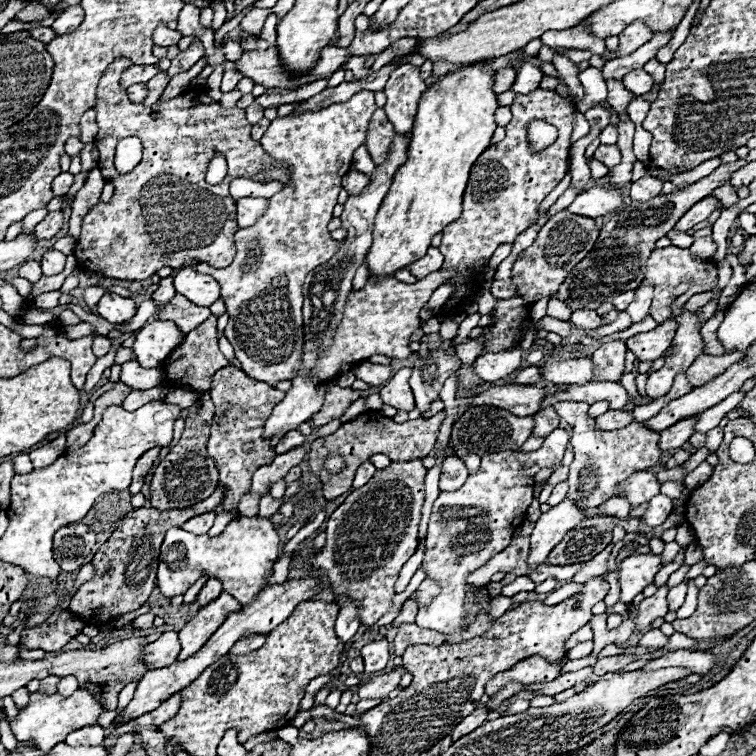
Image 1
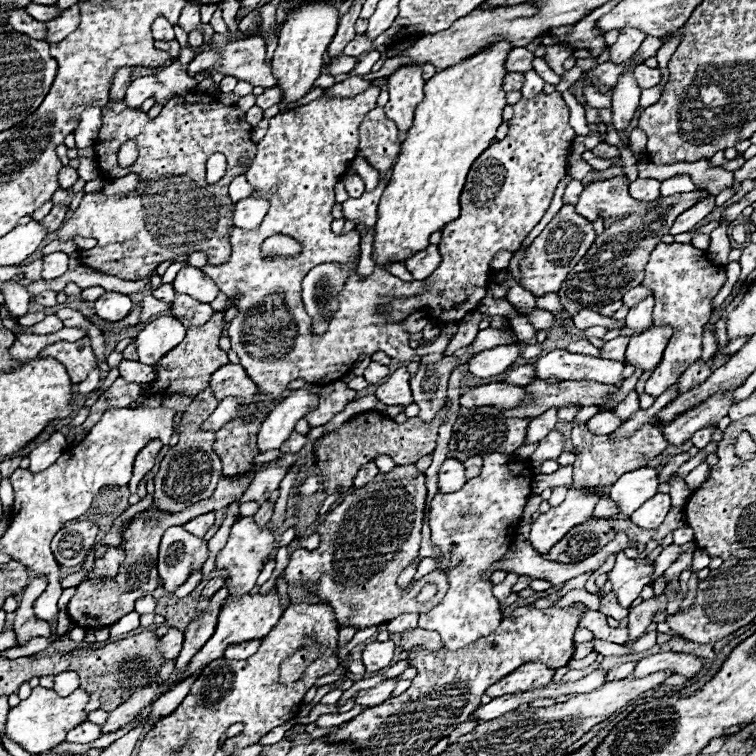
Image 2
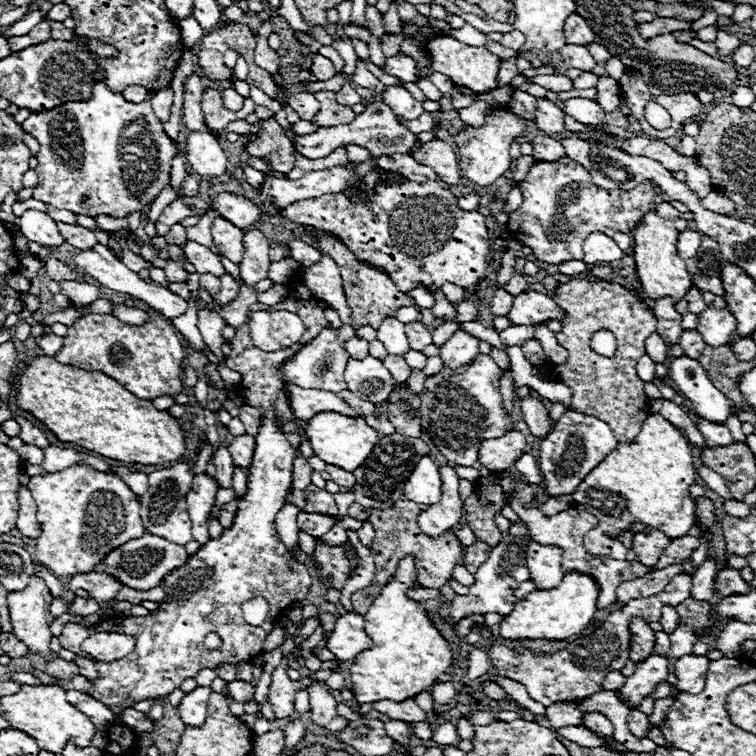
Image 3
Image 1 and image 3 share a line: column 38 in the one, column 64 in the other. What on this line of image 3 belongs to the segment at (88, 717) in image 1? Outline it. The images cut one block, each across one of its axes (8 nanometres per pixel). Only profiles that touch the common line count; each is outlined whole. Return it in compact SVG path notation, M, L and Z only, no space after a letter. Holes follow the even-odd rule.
M24 684L20 692L2 698L2 716L6 716L10 728L18 728L22 732L30 732L38 740L40 750L62 754L66 744L74 740L78 746L90 746L92 736L96 734L96 726L76 710L64 696L64 690L58 686L28 686Z

